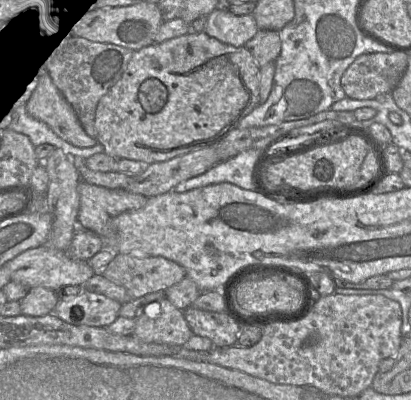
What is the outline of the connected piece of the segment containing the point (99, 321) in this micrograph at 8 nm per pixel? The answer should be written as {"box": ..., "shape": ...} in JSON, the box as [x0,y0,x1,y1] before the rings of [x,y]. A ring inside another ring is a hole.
{"box":[52,290,122,327],"shape":[[[82,290],[75,296],[68,296],[59,300],[52,314],[72,325],[86,325],[93,327],[108,327],[119,316],[122,304],[102,294]]]}

